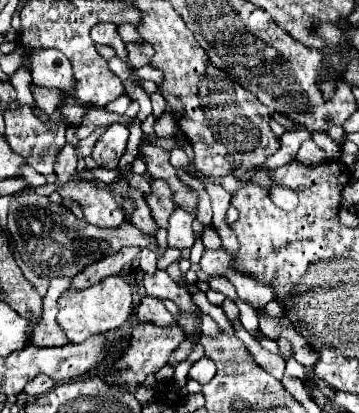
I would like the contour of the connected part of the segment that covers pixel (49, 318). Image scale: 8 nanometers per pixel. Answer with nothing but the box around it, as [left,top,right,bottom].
[30,278,70,348]

